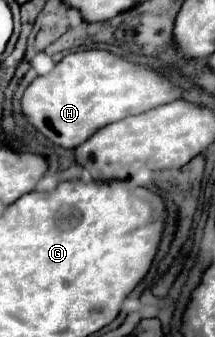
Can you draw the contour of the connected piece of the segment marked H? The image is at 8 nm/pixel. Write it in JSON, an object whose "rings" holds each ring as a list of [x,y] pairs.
{"rings":[[[83,50],[65,56],[49,74],[35,78],[21,96],[21,112],[51,144],[77,148],[95,130],[177,100],[181,90],[157,68],[139,66],[105,50]]]}

